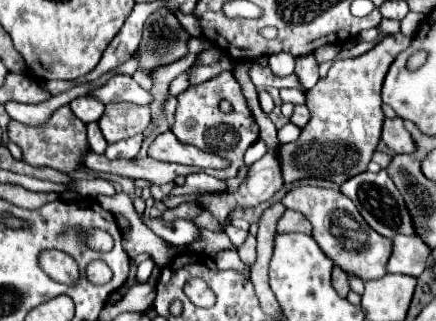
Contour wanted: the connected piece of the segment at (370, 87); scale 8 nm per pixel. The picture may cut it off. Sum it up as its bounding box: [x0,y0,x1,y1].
[277,33,411,185]

